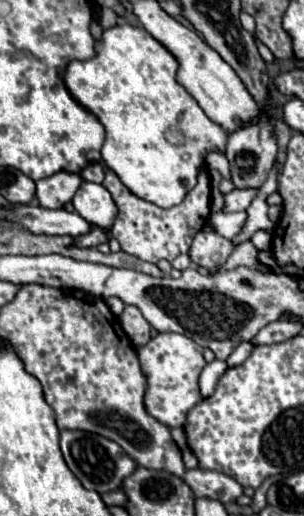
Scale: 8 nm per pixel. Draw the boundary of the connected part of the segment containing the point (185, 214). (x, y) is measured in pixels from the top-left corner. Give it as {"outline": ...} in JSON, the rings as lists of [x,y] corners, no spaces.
{"outline":[[[106,170],[106,178],[102,184],[112,194],[112,198],[116,200],[116,206],[118,206],[118,216],[112,226],[112,238],[116,238],[120,242],[124,252],[138,256],[140,260],[146,260],[146,262],[156,264],[162,258],[172,262],[180,254],[188,252],[196,232],[202,230],[202,226],[208,222],[208,216],[210,216],[210,178],[208,178],[206,170],[202,170],[202,174],[198,176],[198,184],[194,186],[194,190],[188,192],[184,202],[174,208],[168,208],[168,210],[158,208],[158,206],[134,196],[118,180],[118,176],[112,170]]]}

